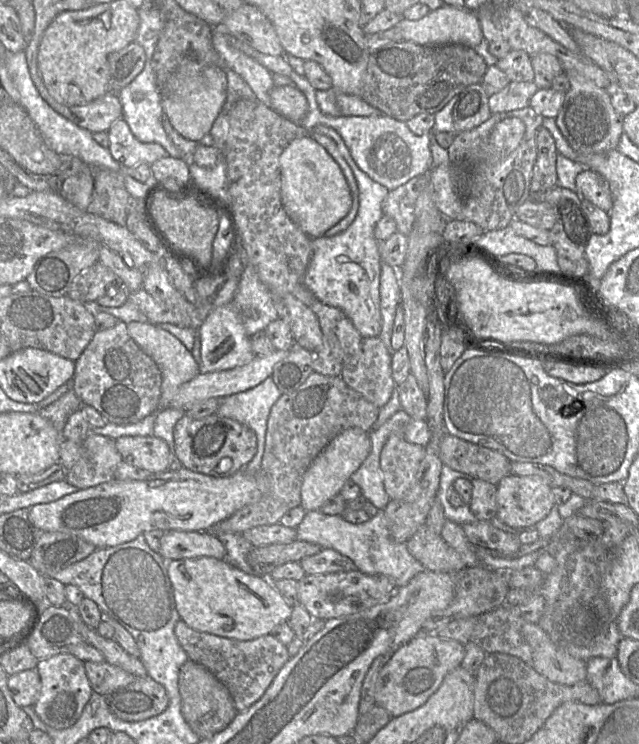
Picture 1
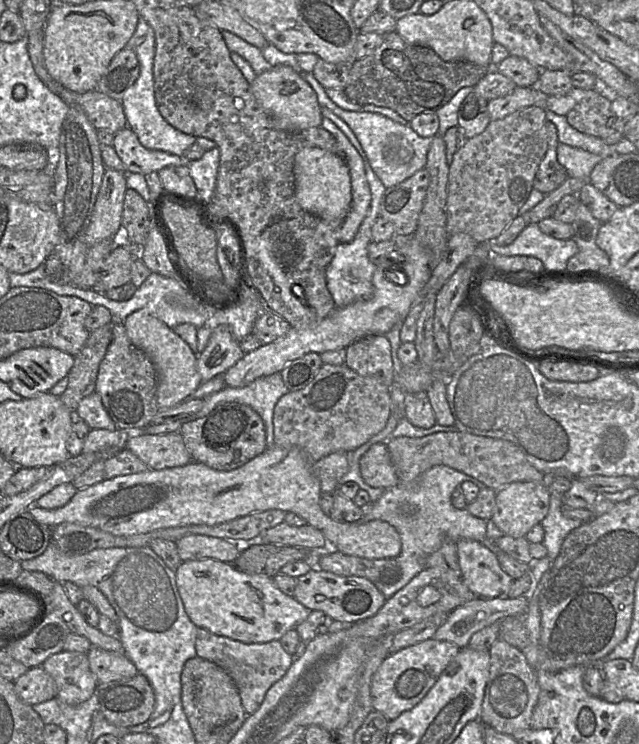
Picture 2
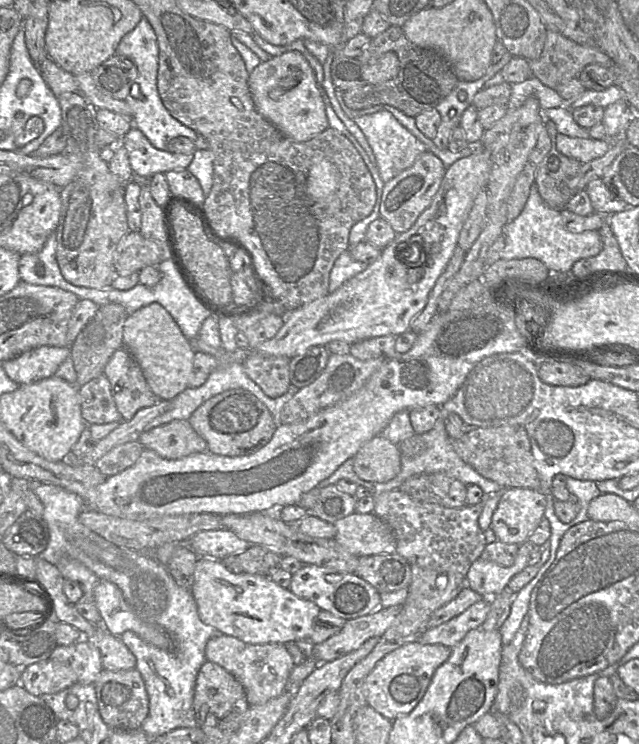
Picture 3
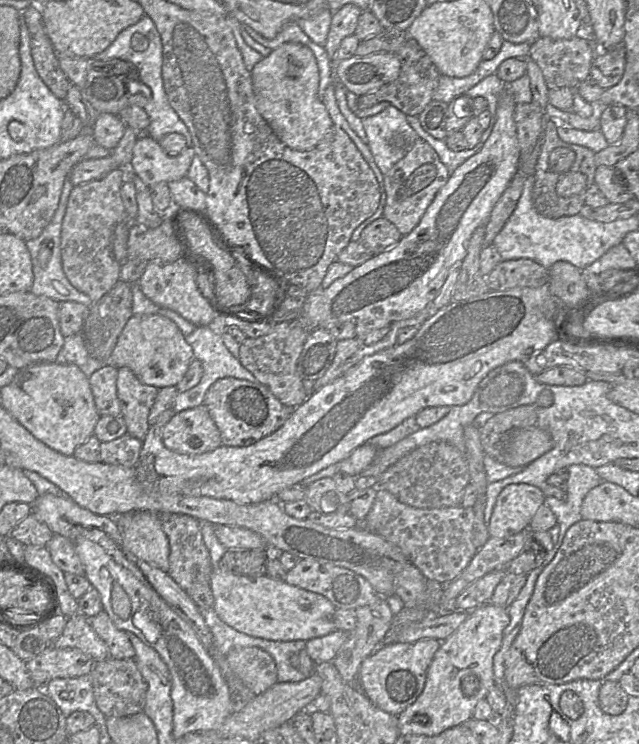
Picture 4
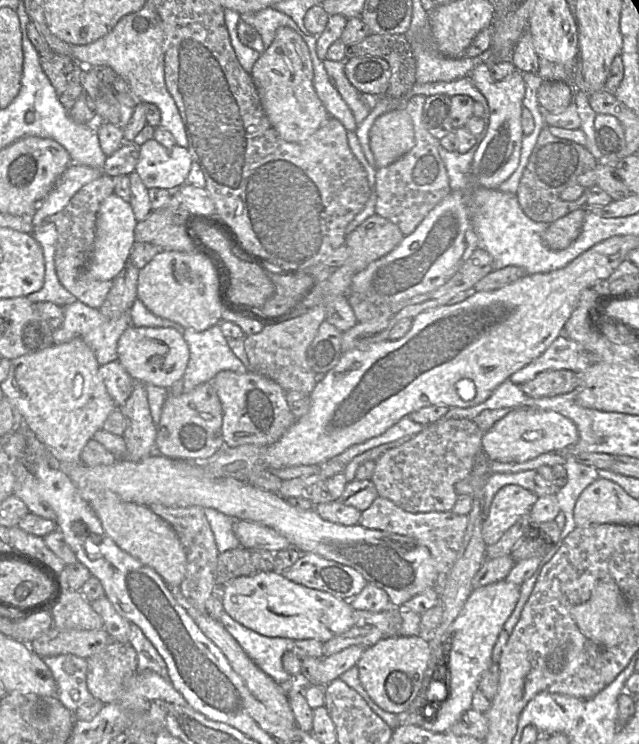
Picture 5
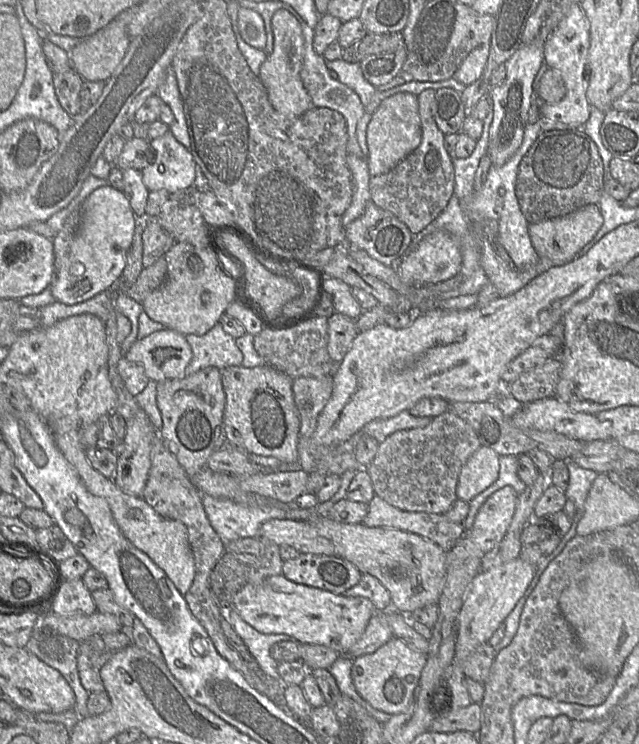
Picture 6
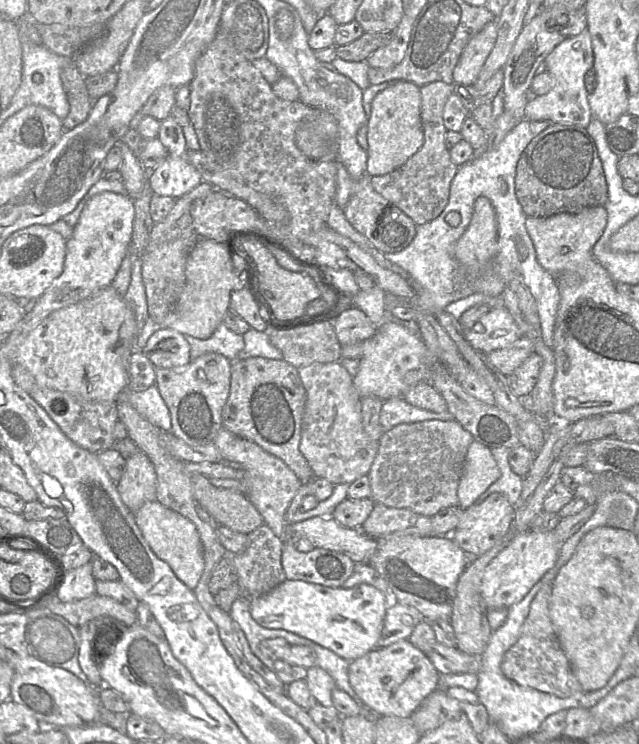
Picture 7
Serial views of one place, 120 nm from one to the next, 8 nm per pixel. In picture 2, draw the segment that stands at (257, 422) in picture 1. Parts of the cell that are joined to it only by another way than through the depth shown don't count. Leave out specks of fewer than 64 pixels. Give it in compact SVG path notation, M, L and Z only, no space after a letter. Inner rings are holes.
M280 372L255 379L246 386L223 389L204 398L202 409L194 415L195 419L206 416L218 405L238 402L250 406L263 420L266 430L267 448L274 446L273 415L278 400L290 392L283 383Z

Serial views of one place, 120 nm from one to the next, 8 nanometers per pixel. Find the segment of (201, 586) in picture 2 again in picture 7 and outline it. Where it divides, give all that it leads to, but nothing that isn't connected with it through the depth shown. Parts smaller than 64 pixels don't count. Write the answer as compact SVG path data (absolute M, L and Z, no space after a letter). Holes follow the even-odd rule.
M285 579L270 592L249 600L249 608L260 626L295 633L353 661L377 648L387 601L380 590L368 584L346 589Z

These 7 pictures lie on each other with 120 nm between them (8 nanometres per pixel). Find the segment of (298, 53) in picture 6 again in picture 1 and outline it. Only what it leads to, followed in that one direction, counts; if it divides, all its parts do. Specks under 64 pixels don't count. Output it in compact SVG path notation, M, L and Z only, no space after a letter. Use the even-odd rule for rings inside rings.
M274 86L270 92L270 101L272 109L295 123L302 121L308 112L306 96L294 86Z

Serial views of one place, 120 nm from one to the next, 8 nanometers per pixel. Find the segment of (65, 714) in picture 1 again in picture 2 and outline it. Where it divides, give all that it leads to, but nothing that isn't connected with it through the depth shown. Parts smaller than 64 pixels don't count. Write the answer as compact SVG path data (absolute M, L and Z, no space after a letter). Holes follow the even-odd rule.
M61 651L48 657L42 668L54 680L56 698L68 705L79 705L87 701L97 688L85 653Z

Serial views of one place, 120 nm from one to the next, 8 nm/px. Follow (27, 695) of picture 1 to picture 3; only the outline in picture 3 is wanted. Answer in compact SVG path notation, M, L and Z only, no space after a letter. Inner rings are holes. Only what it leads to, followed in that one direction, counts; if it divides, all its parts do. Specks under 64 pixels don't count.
M47 659L21 669L20 685L34 696L55 694L77 683L68 665Z

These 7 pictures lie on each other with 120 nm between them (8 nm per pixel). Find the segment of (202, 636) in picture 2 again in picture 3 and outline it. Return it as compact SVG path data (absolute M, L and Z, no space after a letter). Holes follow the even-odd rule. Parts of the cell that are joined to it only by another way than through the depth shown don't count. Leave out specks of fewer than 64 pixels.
M225 634L211 638L205 648L205 658L231 673L244 687L249 706L262 705L282 694L295 666L285 645L279 643L251 644Z

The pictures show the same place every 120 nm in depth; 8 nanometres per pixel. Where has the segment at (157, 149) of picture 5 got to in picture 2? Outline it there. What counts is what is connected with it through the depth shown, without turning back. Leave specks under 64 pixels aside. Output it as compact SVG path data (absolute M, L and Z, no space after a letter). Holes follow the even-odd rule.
M128 126L114 135L112 147L126 170L137 174L146 175L168 166L185 164L180 156L143 147Z

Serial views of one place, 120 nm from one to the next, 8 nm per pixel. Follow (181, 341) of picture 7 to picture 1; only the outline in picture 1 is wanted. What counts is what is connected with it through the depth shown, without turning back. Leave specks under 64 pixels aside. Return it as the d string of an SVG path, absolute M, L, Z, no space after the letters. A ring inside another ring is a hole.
M132 321L127 324L127 330L140 349L150 356L159 367L162 376L159 409L168 408L177 389L199 374L197 362L192 356L191 351L178 338L168 331L161 329L158 325L149 322Z

